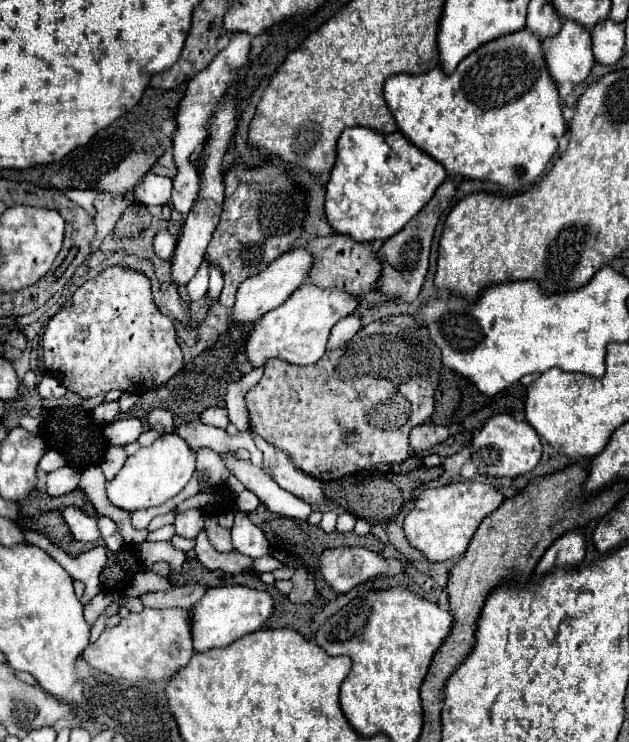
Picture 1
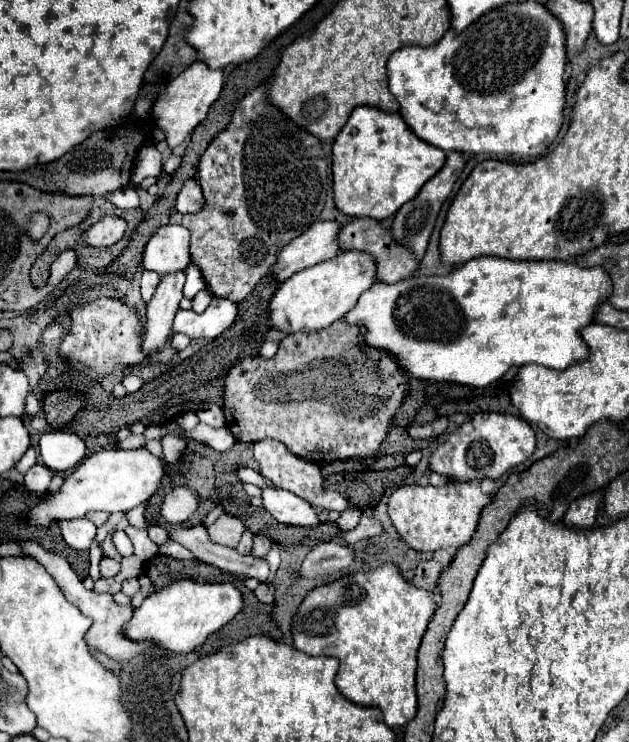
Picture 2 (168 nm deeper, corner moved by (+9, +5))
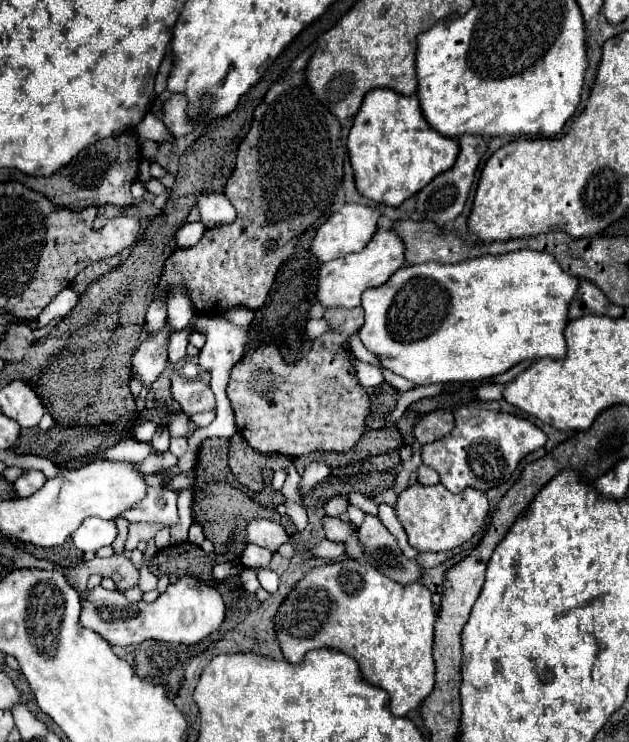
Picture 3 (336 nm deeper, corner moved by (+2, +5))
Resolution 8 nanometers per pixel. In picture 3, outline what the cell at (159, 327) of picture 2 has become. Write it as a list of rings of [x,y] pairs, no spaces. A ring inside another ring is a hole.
[[[165,324],[165,328],[153,336],[147,336],[145,342],[139,344],[139,348],[131,356],[131,374],[137,376],[145,388],[149,388],[159,374],[165,370],[167,364],[167,336],[171,328]]]

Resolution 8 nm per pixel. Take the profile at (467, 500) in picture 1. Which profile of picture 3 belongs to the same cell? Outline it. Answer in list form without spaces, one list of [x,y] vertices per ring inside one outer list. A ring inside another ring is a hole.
[[[413,484],[399,494],[395,512],[413,548],[417,548],[419,552],[441,552],[465,544],[483,528],[485,518],[489,514],[489,500],[483,492],[475,488],[467,488],[459,494],[453,494],[447,492],[443,484],[433,486]]]

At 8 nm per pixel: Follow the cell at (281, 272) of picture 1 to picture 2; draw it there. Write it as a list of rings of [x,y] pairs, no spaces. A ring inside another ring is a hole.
[[[314,222],[306,232],[280,248],[276,264],[270,270],[272,278],[282,284],[294,276],[294,272],[334,258],[340,252],[336,242],[338,230],[340,226],[336,222]]]

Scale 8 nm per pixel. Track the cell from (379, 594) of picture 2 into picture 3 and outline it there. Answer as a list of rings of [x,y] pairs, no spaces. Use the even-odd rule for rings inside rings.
[[[337,560],[309,570],[285,596],[275,614],[275,634],[287,662],[303,662],[305,654],[315,648],[339,650],[355,658],[363,678],[389,692],[393,716],[407,716],[407,712],[417,708],[433,690],[433,624],[435,610],[431,592],[421,582],[401,586],[363,560]]]

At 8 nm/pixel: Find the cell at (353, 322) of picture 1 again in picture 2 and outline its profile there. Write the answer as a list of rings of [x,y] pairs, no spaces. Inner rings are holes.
[[[482,256],[482,258],[474,258],[470,262],[466,262],[464,266],[452,270],[446,276],[410,276],[404,278],[396,284],[384,284],[384,282],[374,282],[360,298],[358,304],[344,316],[344,320],[352,326],[366,326],[366,340],[372,346],[384,348],[386,352],[390,352],[392,356],[396,356],[396,360],[400,360],[400,366],[410,372],[412,376],[420,378],[420,380],[438,380],[438,382],[458,382],[458,384],[466,384],[466,386],[474,386],[474,388],[484,388],[496,380],[500,380],[508,368],[512,366],[524,366],[524,364],[542,364],[554,370],[566,370],[572,364],[584,362],[590,358],[590,348],[582,338],[582,330],[584,326],[592,324],[596,318],[596,308],[600,308],[600,302],[608,302],[612,294],[612,284],[610,284],[610,276],[604,268],[594,266],[594,268],[586,268],[580,266],[576,262],[550,262],[550,260],[528,260],[528,262],[516,262],[516,260],[504,260],[504,258],[492,258],[492,256]]]

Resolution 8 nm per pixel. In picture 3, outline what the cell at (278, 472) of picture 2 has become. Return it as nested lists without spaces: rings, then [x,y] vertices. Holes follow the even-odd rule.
[[[365,516],[361,524],[361,544],[365,546],[365,560],[379,568],[385,576],[399,584],[413,584],[423,576],[423,568],[415,560],[407,560],[395,538],[381,524],[377,516]]]

